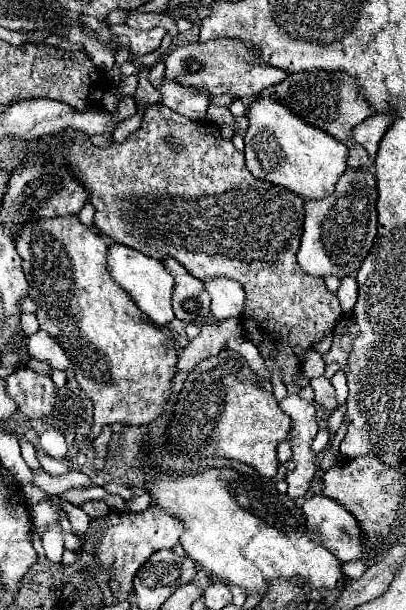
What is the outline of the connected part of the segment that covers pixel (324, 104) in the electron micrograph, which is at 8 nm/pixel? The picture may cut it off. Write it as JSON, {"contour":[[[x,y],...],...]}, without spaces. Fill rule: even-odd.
{"contour":[[[316,71],[316,73],[292,73],[278,85],[270,89],[272,97],[278,99],[282,105],[288,105],[290,111],[294,111],[302,121],[306,121],[312,127],[318,127],[338,139],[348,147],[348,166],[352,169],[370,169],[372,163],[366,150],[352,141],[352,127],[362,123],[368,115],[372,115],[372,109],[368,107],[366,99],[360,95],[358,87],[348,79],[344,73],[328,73],[328,71]]]}

